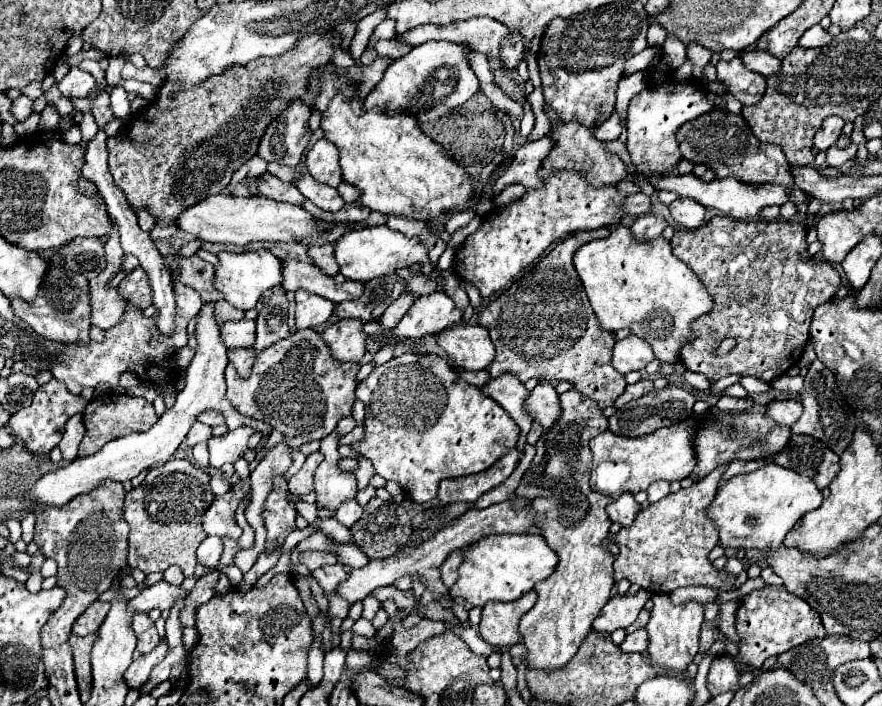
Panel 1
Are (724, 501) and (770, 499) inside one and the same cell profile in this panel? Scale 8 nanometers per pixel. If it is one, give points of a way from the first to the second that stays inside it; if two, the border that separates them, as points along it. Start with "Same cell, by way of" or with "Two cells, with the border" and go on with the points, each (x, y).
Same cell, by way of (748, 505)

